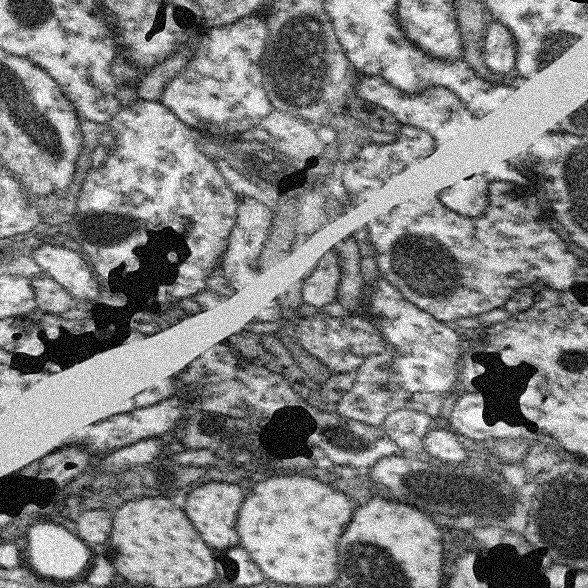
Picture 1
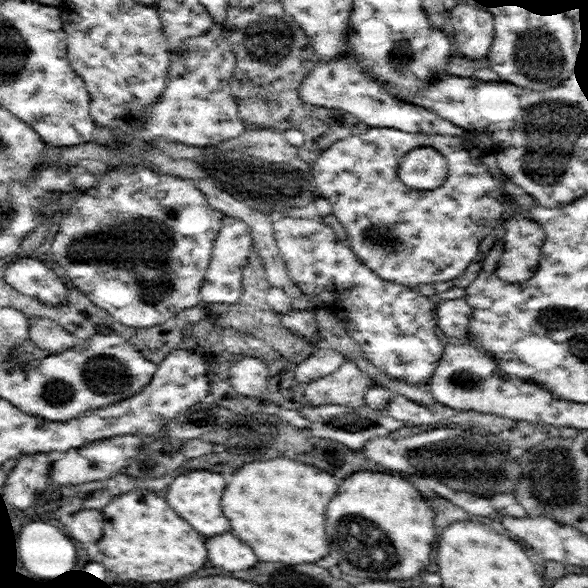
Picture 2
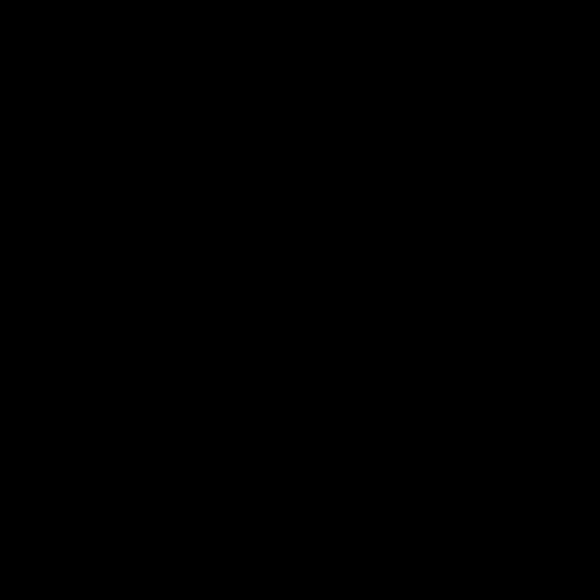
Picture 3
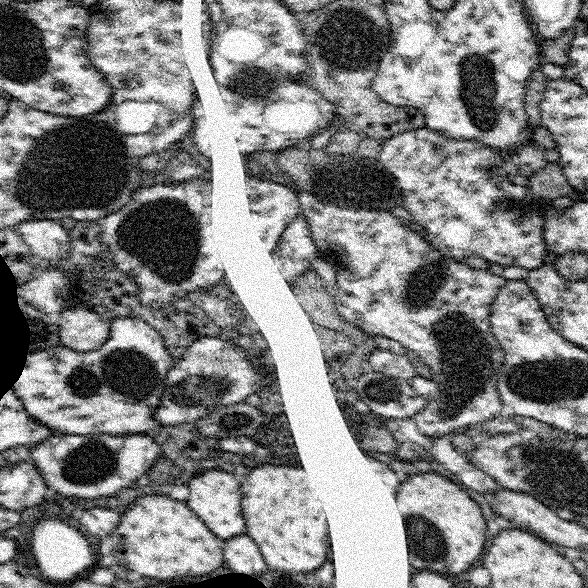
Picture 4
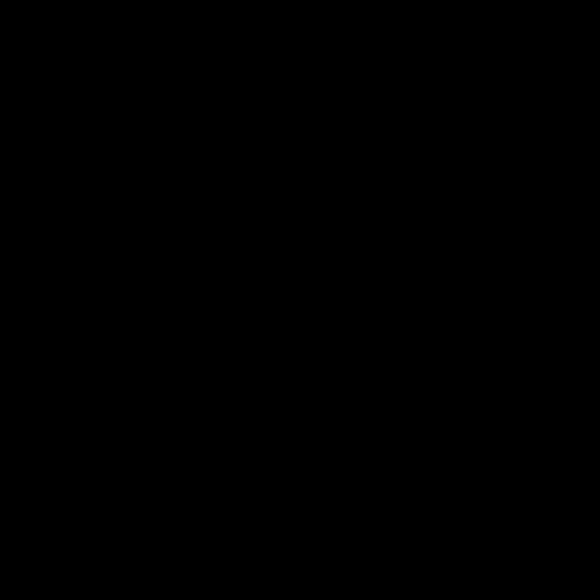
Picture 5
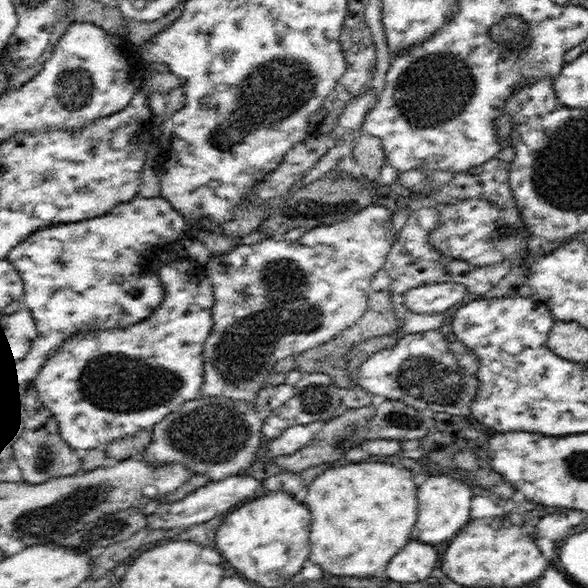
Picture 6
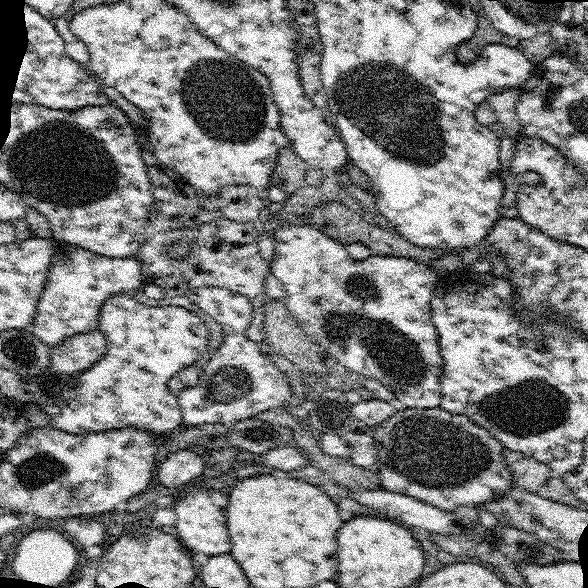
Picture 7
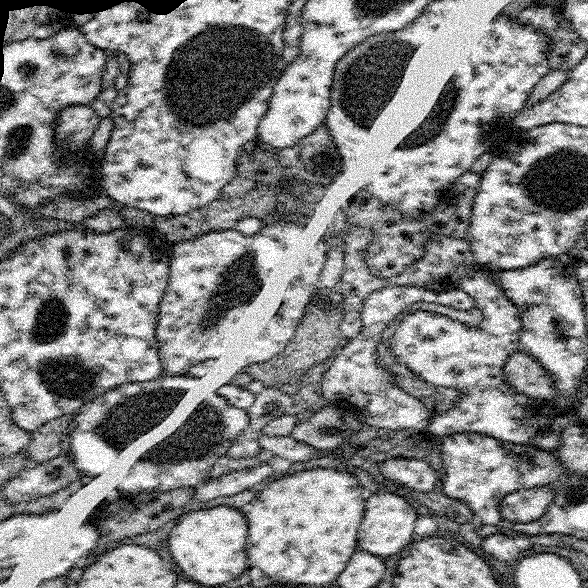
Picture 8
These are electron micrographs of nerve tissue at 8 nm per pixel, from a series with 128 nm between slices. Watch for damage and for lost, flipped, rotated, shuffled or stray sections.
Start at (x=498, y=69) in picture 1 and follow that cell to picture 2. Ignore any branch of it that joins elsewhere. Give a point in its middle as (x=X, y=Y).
(x=474, y=32)

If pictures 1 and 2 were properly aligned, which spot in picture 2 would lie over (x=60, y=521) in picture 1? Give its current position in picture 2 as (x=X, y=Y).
(x=47, y=521)

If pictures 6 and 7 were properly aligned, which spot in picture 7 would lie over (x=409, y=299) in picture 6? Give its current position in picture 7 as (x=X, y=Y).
(x=243, y=310)

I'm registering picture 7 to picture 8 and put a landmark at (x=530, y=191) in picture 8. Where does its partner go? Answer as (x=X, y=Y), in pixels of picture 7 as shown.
(x=93, y=179)

